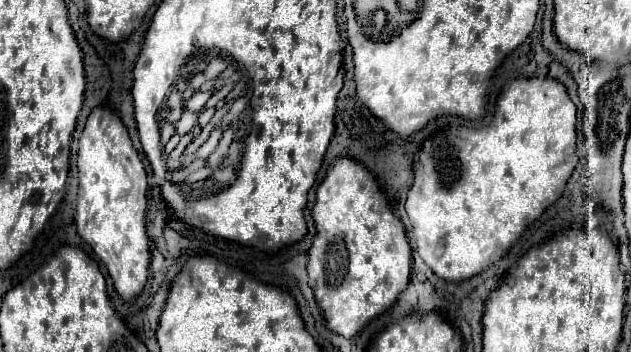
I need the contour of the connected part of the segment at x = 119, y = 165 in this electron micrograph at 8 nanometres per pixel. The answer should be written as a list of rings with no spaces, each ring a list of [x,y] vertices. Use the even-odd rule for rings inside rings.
[[[96,108],[88,116],[78,148],[78,206],[74,222],[78,234],[104,262],[114,290],[124,302],[132,302],[144,290],[150,268],[150,238],[146,234],[146,172],[132,148],[122,120],[108,108]]]

